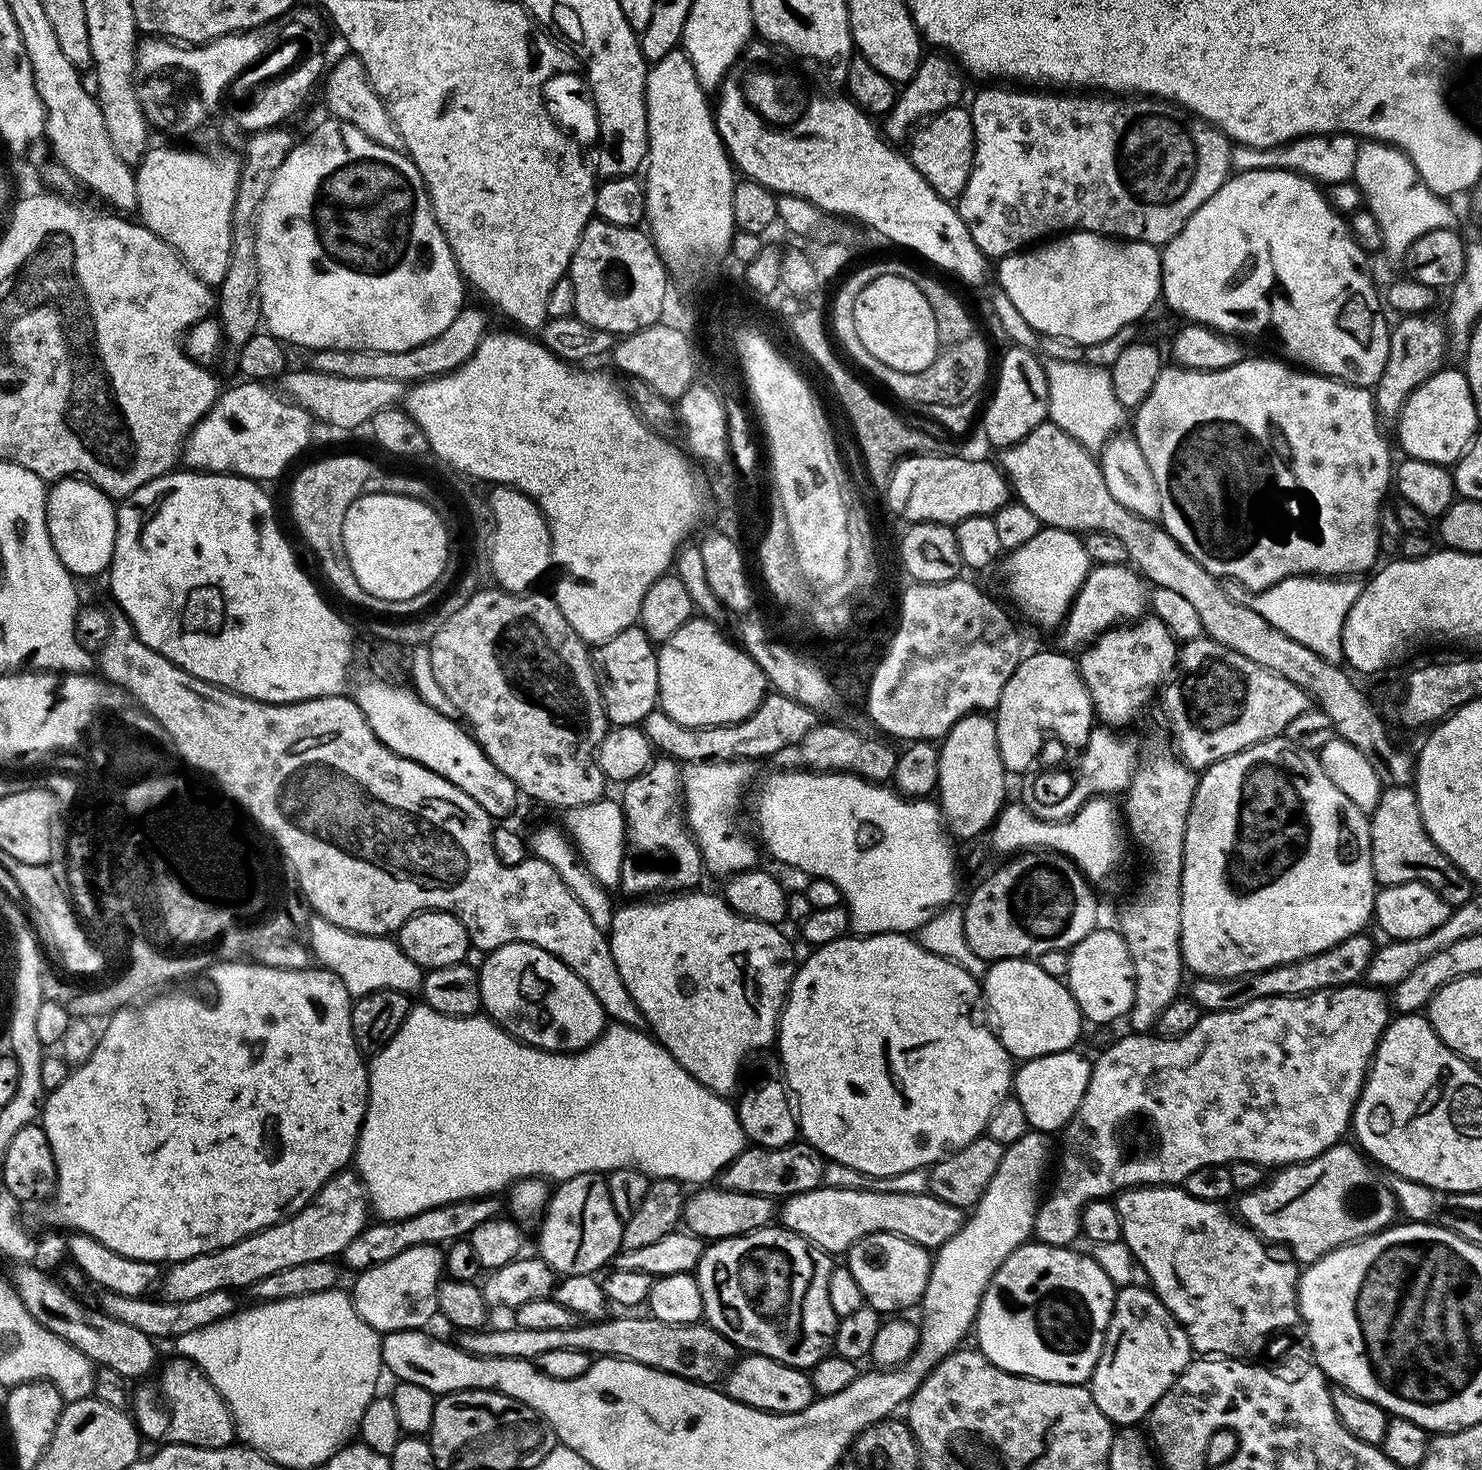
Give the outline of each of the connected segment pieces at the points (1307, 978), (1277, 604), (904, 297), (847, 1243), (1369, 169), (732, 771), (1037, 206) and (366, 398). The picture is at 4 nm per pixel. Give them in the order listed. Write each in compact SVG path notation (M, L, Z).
M1355 932L1350 938L1322 950L1322 954L1307 956L1282 966L1267 968L1261 972L1251 972L1235 976L1233 980L1219 980L1213 976L1201 976L1193 979L1192 1000L1200 1007L1201 1013L1238 1010L1246 1002L1258 1002L1258 998L1267 996L1309 996L1312 992L1321 992L1327 988L1344 988L1347 984L1361 983L1367 977L1368 967L1375 955L1377 945L1372 944L1368 934Z
M1292 576L1288 580L1278 582L1273 588L1257 591L1247 597L1248 603L1266 622L1278 626L1282 634L1290 634L1294 642L1302 642L1302 646L1310 646L1323 660L1333 662L1343 657L1340 645L1342 626L1346 622L1346 614L1350 606L1358 598L1361 581L1356 578L1321 578L1318 576Z
M900 275L874 278L870 286L858 294L858 302L854 302L854 326L862 346L866 346L866 350L870 350L878 362L890 366L894 371L926 370L942 348L930 303L914 282Z
M821 1186L814 1190L806 1190L806 1194L794 1194L787 1197L779 1205L778 1220L783 1227L789 1228L794 1234L806 1238L826 1253L847 1253L862 1238L870 1234L898 1234L910 1242L929 1250L940 1248L964 1225L965 1209L950 1206L950 1202L942 1202L942 1198L925 1190L922 1192L883 1192L870 1188L829 1188Z
M1360 144L1358 162L1354 162L1354 183L1360 188L1368 211L1378 218L1378 226L1382 226L1383 251L1396 258L1403 257L1410 245L1422 238L1422 234L1457 227L1456 212L1448 205L1451 203L1424 185L1408 155L1390 144Z
M704 760L700 764L684 764L684 806L686 823L700 848L704 867L709 873L731 878L737 872L757 867L757 845L747 840L736 829L736 807L740 804L740 791L748 780L749 765L734 760Z
M984 86L970 103L970 111L974 122L976 149L970 182L966 182L966 190L962 190L958 211L962 222L966 222L966 230L970 230L970 238L974 238L974 246L978 246L978 250L982 250L982 254L989 258L1010 256L1053 234L1064 234L1069 230L1098 232L1109 238L1141 240L1147 244L1163 246L1179 234L1194 210L1198 210L1198 206L1202 206L1206 198L1215 194L1230 175L1233 145L1228 137L1171 100L1157 100L1150 96L1105 98L1100 94L1061 94L1056 90L1025 90L1020 86Z
M310 366L294 368L279 377L279 391L293 404L305 408L313 421L320 423L321 420L332 428L360 428L363 424L365 427L374 413L397 405L406 394L406 385L402 382L382 378L338 378L334 374L322 374Z

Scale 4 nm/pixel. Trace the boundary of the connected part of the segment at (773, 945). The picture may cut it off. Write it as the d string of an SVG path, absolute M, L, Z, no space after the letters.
M693 890L679 894L668 894L663 898L640 898L635 902L624 902L628 904L622 905L621 908L619 905L613 911L612 926L606 935L610 954L614 954L614 966L618 966L618 974L622 974L622 982L626 982L626 990L630 990L630 998L634 998L638 1010L644 1016L645 1025L650 1029L656 1043L665 1048L676 1059L678 1066L682 1066L682 1070L686 1070L686 1074L693 1076L704 1088L728 1098L731 1097L732 1091L734 1091L733 1093L737 1091L736 1083L742 1080L742 1069L749 1057L764 1050L759 1050L759 1048L766 1047L771 1040L773 1043L777 1039L780 1027L780 1011L784 1008L784 999L788 997L792 980L796 977L798 956L796 960L796 952L792 949L791 942L780 933L781 929L777 925L739 916L724 901L723 895L711 896L710 893L704 891Z

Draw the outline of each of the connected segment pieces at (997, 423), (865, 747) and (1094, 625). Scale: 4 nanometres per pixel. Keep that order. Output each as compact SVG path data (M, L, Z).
M1012 346L1009 349L1000 360L1000 373L997 376L995 373L994 376L996 389L992 392L992 401L989 402L988 409L987 404L983 409L984 436L990 443L997 444L997 449L1000 450L1026 438L1030 430L1049 419L1047 379L1041 357L1031 348Z
M817 722L810 734L800 740L798 751L800 760L804 763L801 765L805 769L818 772L850 772L863 780L888 782L891 781L898 752L895 747L892 749L887 744L887 739L884 740L875 740L872 734L857 732L851 726L843 728L840 724Z
M1097 564L1085 578L1084 585L1080 588L1080 592L1077 593L1067 613L1067 619L1059 629L1061 644L1059 647L1064 650L1083 649L1108 629L1123 622L1135 622L1141 619L1149 608L1149 585L1135 567L1128 564L1115 564L1114 566Z

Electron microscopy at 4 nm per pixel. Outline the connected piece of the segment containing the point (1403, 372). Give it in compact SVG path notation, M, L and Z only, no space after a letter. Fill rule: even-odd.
M1432 314L1401 315L1397 324L1391 325L1388 337L1390 338L1390 354L1386 354L1386 370L1382 370L1382 378L1371 389L1372 401L1376 403L1376 414L1381 421L1399 421L1400 411L1406 406L1406 398L1422 382L1426 382L1435 372L1445 367L1444 343L1450 340L1445 325L1435 320Z

